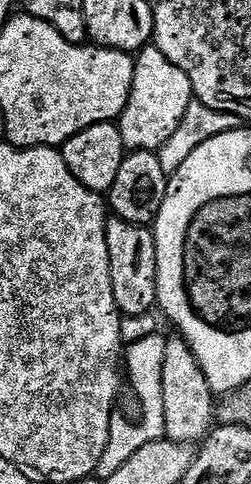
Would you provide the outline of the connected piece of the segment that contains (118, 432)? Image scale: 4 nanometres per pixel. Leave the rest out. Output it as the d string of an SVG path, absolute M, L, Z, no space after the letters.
M141 336L133 345L126 347L123 352L123 368L127 373L127 384L133 387L141 406L141 417L137 421L128 420L121 414L111 418L111 434L107 442L106 457L124 458L143 450L147 442L155 442L165 436L163 426L163 352L166 337Z

